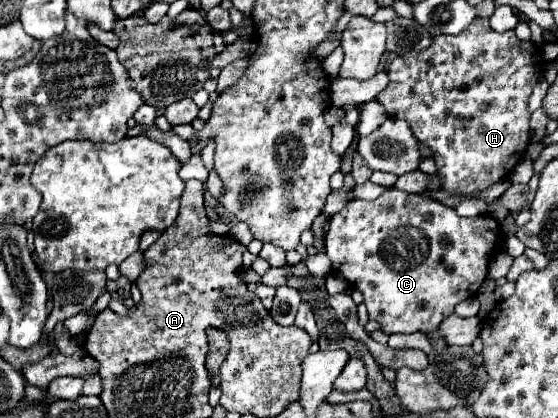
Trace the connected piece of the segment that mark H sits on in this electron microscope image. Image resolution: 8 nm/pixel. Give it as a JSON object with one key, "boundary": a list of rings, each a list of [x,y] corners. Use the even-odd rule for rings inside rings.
{"boundary":[[[475,18],[457,36],[435,36],[433,44],[425,52],[417,52],[417,56],[397,56],[387,74],[391,82],[379,92],[377,100],[389,116],[407,120],[417,140],[433,150],[443,190],[453,194],[483,192],[489,184],[507,178],[523,158],[531,138],[527,100],[541,76],[539,50],[533,42],[519,40],[513,30],[499,34],[489,26],[487,18]]]}

